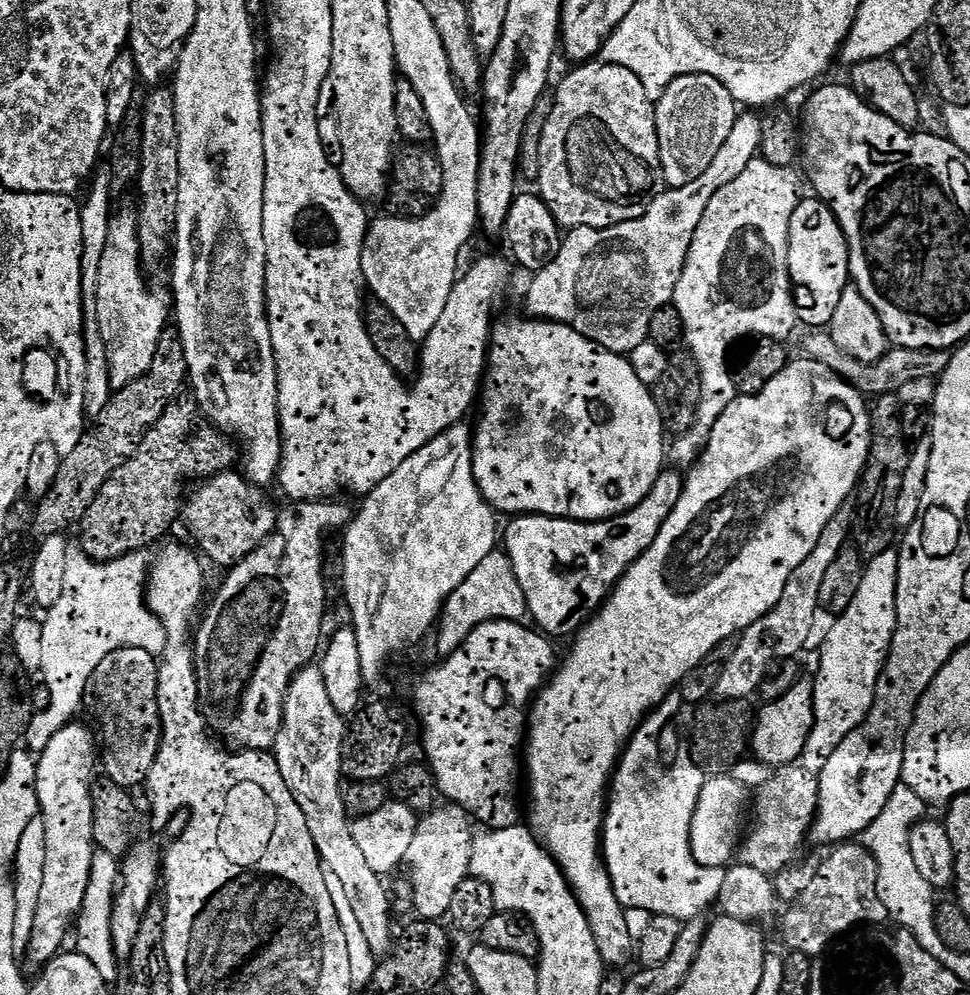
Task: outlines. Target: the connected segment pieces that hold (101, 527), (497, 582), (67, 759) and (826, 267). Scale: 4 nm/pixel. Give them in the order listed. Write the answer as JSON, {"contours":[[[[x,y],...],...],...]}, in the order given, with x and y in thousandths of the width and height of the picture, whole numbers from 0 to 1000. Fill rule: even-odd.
{"contours":[[[[190,401],[178,402],[168,414],[167,420],[152,434],[138,459],[118,472],[89,513],[80,531],[80,535],[84,535],[80,546],[95,563],[111,565],[129,557],[154,552],[155,547],[171,538],[179,525],[187,522],[194,494],[191,488],[194,484],[218,481],[225,475],[238,473],[244,467],[247,456],[242,443],[210,420],[206,406],[201,401]]],[[[519,553],[506,555],[501,557],[501,561],[497,561],[497,565],[493,565],[489,577],[485,577],[485,581],[480,581],[480,585],[476,585],[476,589],[472,589],[472,593],[468,593],[459,605],[452,622],[452,634],[448,636],[449,651],[455,660],[460,660],[471,655],[476,645],[480,645],[482,638],[493,629],[506,623],[536,625],[543,619],[542,597],[538,597],[538,589],[534,589],[534,577],[530,577],[524,556]]],[[[70,727],[60,734],[37,766],[37,797],[41,820],[47,830],[47,866],[43,874],[43,894],[39,897],[39,915],[35,915],[35,935],[31,935],[27,958],[30,971],[36,975],[43,975],[67,952],[66,944],[73,933],[75,936],[87,910],[101,855],[97,846],[95,805],[95,793],[101,780],[101,744],[96,733],[94,736],[80,727]]],[[[844,199],[826,200],[825,206],[814,219],[812,232],[812,274],[818,286],[824,288],[834,302],[827,306],[823,314],[826,327],[834,326],[837,332],[845,332],[857,327],[860,311],[868,299],[868,291],[876,288],[874,271],[874,244],[860,214]]]]}

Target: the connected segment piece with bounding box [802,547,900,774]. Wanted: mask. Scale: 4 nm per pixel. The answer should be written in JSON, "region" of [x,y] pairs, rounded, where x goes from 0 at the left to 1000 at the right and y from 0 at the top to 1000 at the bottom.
{"region":[[[923,550],[913,552],[909,557],[898,560],[891,568],[889,589],[885,589],[885,597],[880,597],[880,605],[872,609],[870,615],[862,619],[860,629],[856,633],[856,641],[843,653],[845,659],[845,676],[839,679],[839,730],[835,734],[835,742],[831,742],[831,750],[827,767],[831,774],[845,777],[852,770],[856,758],[876,738],[889,728],[899,713],[903,703],[903,685],[911,671],[912,662],[920,648],[920,638],[924,632],[924,586],[926,585],[927,554]]]}

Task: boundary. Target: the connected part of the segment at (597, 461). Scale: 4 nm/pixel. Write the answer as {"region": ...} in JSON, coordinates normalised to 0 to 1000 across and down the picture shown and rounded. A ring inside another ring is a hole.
{"region":[[[528,318],[525,322],[512,321],[507,327],[507,341],[503,351],[503,364],[499,371],[499,381],[493,395],[495,419],[492,420],[491,426],[489,425],[489,437],[487,439],[487,467],[489,468],[489,480],[491,481],[493,492],[499,497],[499,504],[508,513],[515,517],[519,517],[519,515],[528,515],[527,518],[529,520],[552,517],[555,519],[578,519],[581,523],[604,523],[609,525],[612,523],[630,523],[633,519],[640,519],[642,515],[647,515],[654,509],[658,509],[658,505],[662,505],[662,501],[666,501],[666,496],[670,496],[674,484],[687,470],[687,435],[685,433],[685,425],[680,419],[680,413],[676,407],[676,399],[673,391],[669,387],[663,386],[658,380],[658,376],[654,376],[654,368],[647,363],[646,357],[638,354],[626,354],[620,346],[613,346],[608,340],[596,336],[596,332],[592,332],[582,326],[572,326],[570,322],[558,322],[556,320],[543,321],[539,322],[536,318]]]}

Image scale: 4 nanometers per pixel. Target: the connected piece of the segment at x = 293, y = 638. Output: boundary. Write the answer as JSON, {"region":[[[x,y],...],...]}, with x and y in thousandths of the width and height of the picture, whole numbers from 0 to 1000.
{"region":[[[336,502],[311,503],[298,506],[296,508],[298,511],[294,515],[292,512],[286,518],[285,531],[280,534],[280,538],[270,545],[270,549],[266,549],[249,565],[245,565],[239,571],[234,572],[232,579],[235,580],[232,581],[231,588],[224,593],[223,600],[219,603],[219,608],[216,608],[216,603],[216,606],[213,608],[213,611],[215,610],[214,616],[212,616],[212,611],[204,630],[201,632],[200,662],[202,665],[202,684],[204,685],[204,693],[206,694],[208,715],[213,723],[215,733],[236,753],[254,756],[274,756],[284,753],[287,734],[291,734],[291,726],[293,725],[293,703],[297,696],[297,690],[301,687],[303,680],[312,671],[319,670],[327,662],[328,656],[331,654],[332,643],[330,647],[330,638],[334,635],[334,602],[338,599],[337,593],[334,592],[334,534],[337,531],[358,532],[365,518],[364,512],[359,512],[357,508],[342,506],[346,505]]]}

